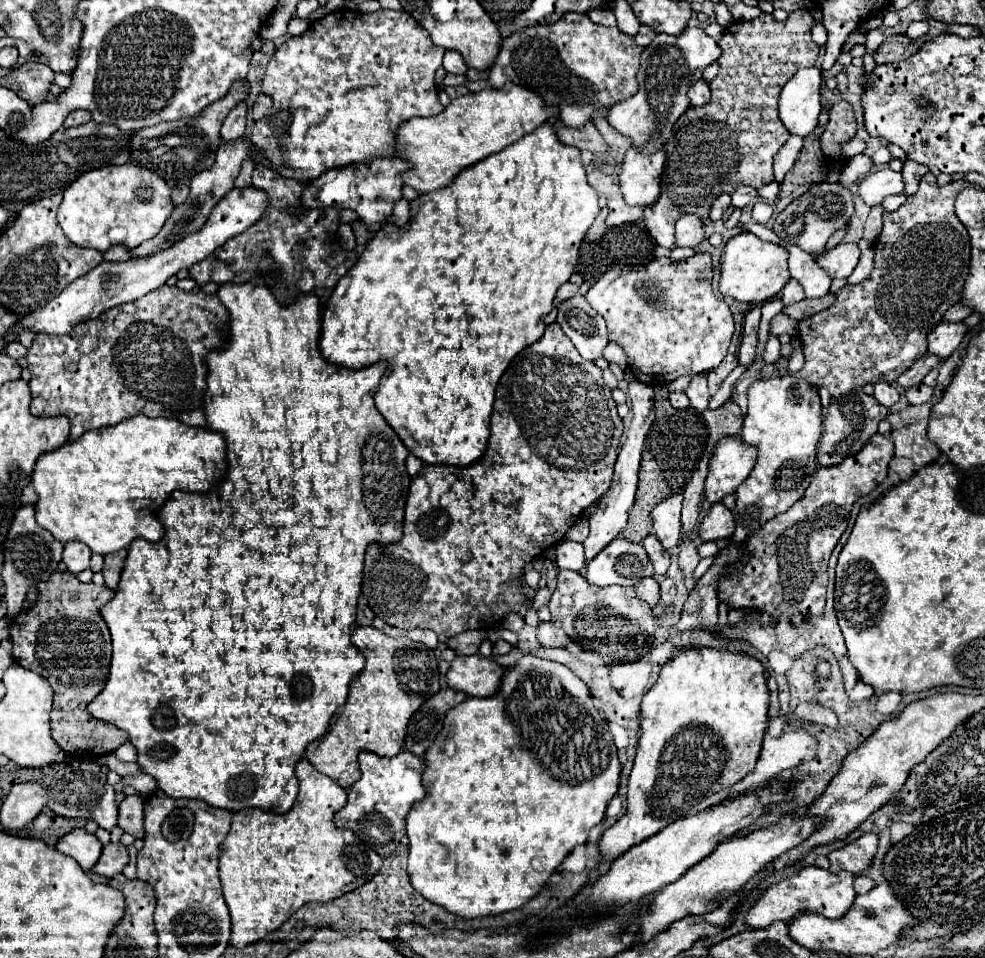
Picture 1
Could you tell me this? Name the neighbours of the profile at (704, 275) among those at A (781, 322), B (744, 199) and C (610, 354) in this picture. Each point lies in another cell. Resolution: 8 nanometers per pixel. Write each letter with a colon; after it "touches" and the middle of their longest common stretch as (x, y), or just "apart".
A: apart
B: apart
C: touches (621, 349)

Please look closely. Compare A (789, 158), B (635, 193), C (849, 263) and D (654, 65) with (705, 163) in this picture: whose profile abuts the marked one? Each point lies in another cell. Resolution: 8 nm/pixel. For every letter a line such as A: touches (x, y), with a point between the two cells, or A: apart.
A: touches (775, 154)
B: touches (659, 181)
C: apart
D: touches (674, 125)

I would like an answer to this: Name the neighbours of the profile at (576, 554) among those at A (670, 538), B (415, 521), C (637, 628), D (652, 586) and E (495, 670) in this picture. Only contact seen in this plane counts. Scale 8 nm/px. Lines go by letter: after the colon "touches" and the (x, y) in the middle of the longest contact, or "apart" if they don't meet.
A: apart
B: touches (558, 543)
C: touches (567, 569)
D: apart
E: apart

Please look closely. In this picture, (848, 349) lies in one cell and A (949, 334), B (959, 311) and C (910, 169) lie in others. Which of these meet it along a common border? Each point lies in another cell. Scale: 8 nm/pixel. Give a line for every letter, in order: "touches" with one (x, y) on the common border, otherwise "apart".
A: touches (930, 333)
B: touches (949, 308)
C: touches (918, 183)

